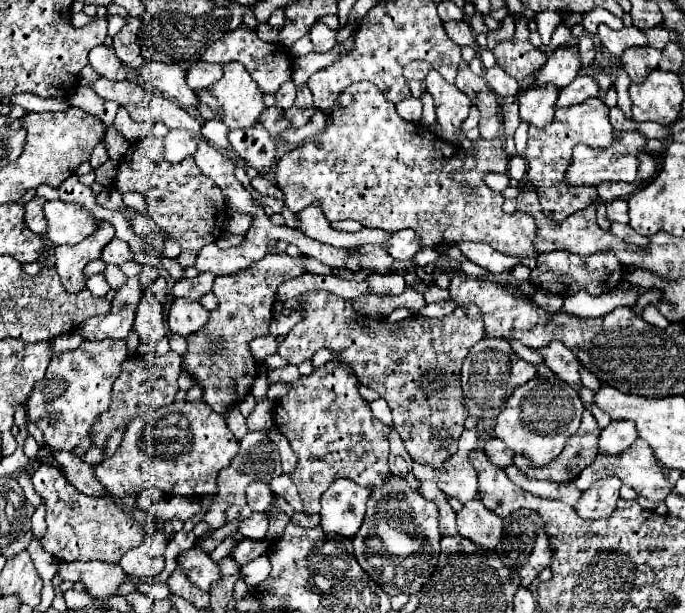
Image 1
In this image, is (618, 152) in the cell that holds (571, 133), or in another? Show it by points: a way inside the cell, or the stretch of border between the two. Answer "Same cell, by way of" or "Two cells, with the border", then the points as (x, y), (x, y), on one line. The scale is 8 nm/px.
Two cells, with the border (596, 186), (574, 186), (567, 183), (566, 174), (569, 165), (572, 163), (574, 148), (581, 143), (599, 149), (607, 148), (612, 145), (615, 137)

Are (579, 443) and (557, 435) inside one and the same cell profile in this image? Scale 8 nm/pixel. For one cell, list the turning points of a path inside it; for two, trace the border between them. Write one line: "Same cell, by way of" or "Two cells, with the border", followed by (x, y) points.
Two cells, with the border (529, 459), (536, 466), (545, 466), (551, 463), (555, 457), (558, 457), (563, 452), (567, 439), (579, 430), (583, 411), (587, 407)

